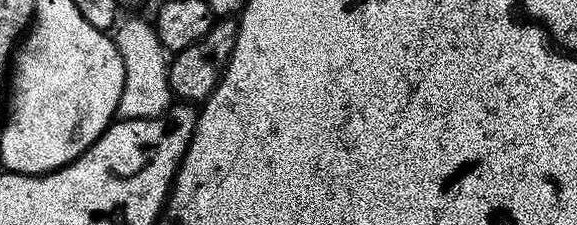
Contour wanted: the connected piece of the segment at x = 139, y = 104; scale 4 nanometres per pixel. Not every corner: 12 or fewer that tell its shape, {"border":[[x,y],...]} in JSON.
{"border":[[149,20],[112,38],[123,59],[123,120],[171,106],[168,55]]}

